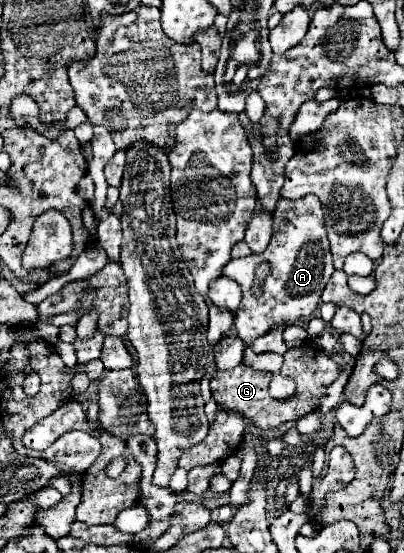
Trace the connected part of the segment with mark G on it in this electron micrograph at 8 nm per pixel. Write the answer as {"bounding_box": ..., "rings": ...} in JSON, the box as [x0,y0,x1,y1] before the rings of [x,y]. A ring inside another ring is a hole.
{"bounding_box":[210,343,340,429],"rings":[[[306,343],[300,349],[288,349],[288,353],[284,355],[282,375],[294,379],[296,387],[298,387],[296,397],[292,397],[290,401],[274,401],[268,393],[268,383],[270,383],[272,375],[266,371],[256,371],[252,367],[246,367],[242,363],[238,367],[222,373],[224,379],[216,379],[216,373],[212,375],[212,383],[210,383],[212,397],[216,399],[216,403],[222,409],[232,409],[236,413],[242,413],[250,425],[254,425],[258,429],[276,429],[284,423],[298,421],[304,415],[316,411],[320,399],[326,393],[326,387],[340,375],[340,367],[334,365],[332,357],[326,355],[322,349],[314,347],[312,343]]]}

